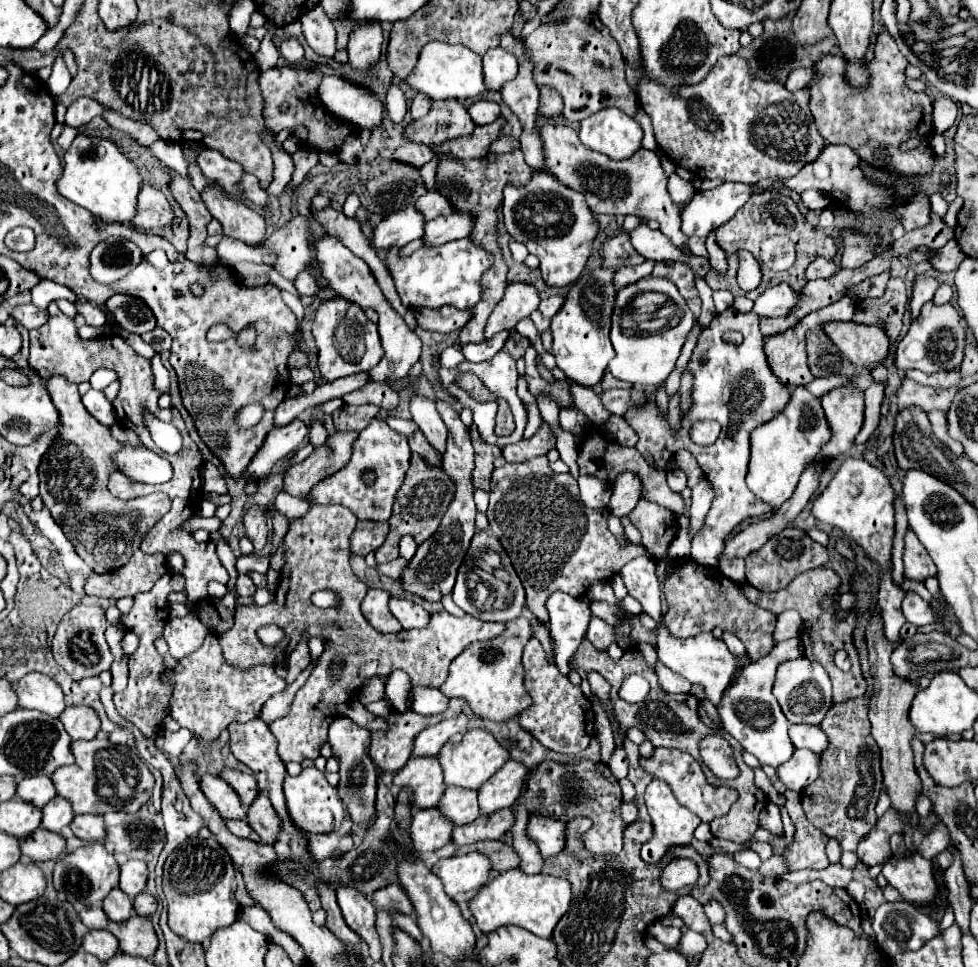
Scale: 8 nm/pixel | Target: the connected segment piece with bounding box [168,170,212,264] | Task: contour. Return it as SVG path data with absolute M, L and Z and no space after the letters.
M168 170L168 174L172 176L170 180L170 192L172 198L178 202L178 206L184 210L188 224L190 224L190 238L188 238L188 256L194 254L194 262L198 264L208 264L206 262L206 248L202 248L204 240L206 240L206 226L212 220L208 208L204 206L200 194L196 192L196 188L182 178L178 172Z

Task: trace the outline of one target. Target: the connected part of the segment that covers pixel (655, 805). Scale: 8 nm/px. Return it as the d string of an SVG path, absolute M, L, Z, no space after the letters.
M652 780L648 784L648 788L646 788L646 808L648 808L648 814L652 818L654 828L652 828L652 840L642 844L642 854L640 856L642 856L642 860L646 864L658 864L666 856L666 852L670 848L686 846L686 844L692 842L694 830L700 824L700 820L692 812L688 812L688 808L678 804L678 800L674 798L672 790L662 780Z

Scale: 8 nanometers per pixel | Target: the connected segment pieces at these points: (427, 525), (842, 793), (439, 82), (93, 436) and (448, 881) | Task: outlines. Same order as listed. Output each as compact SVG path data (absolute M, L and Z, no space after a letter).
M412 454L410 468L406 472L404 484L400 486L400 492L396 492L396 502L394 502L394 512L392 512L392 518L390 518L388 538L376 550L378 564L386 564L386 562L398 558L398 542L400 542L400 538L404 534L414 536L418 544L422 544L426 538L430 538L436 532L436 528L440 526L440 520L442 520L442 516L444 516L444 512L446 512L452 496L454 496L454 484L444 474L444 470L428 466L420 456Z
M862 696L830 706L820 724L830 740L828 748L820 754L820 776L802 792L806 818L826 836L836 838L842 850L854 850L858 840L876 824L874 806L880 796L880 748L876 748L870 734L868 704L870 696Z
M428 42L418 56L416 68L404 80L416 92L430 96L432 100L466 100L482 94L486 90L484 76L482 76L482 56L468 50L460 44L446 44L446 42Z
M52 376L46 380L46 388L60 412L60 426L38 468L40 496L56 524L74 544L78 556L94 572L112 572L130 560L146 532L170 510L170 498L164 492L128 502L114 498L106 484L112 472L112 454L120 448L120 442L112 438L108 426L102 426L84 412L76 384L68 384L64 376Z
M478 852L464 854L464 856L452 856L446 860L438 860L438 864L432 866L432 872L440 876L446 894L454 898L460 892L480 888L488 882L490 860L488 856L482 856Z

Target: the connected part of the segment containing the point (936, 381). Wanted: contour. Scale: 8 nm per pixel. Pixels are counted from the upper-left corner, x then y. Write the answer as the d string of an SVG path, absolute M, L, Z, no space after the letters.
M908 370L906 376L920 382L920 384L934 386L934 388L952 388L952 386L958 386L962 382L958 370L936 372L936 374L924 374L924 372L918 372L918 370Z

